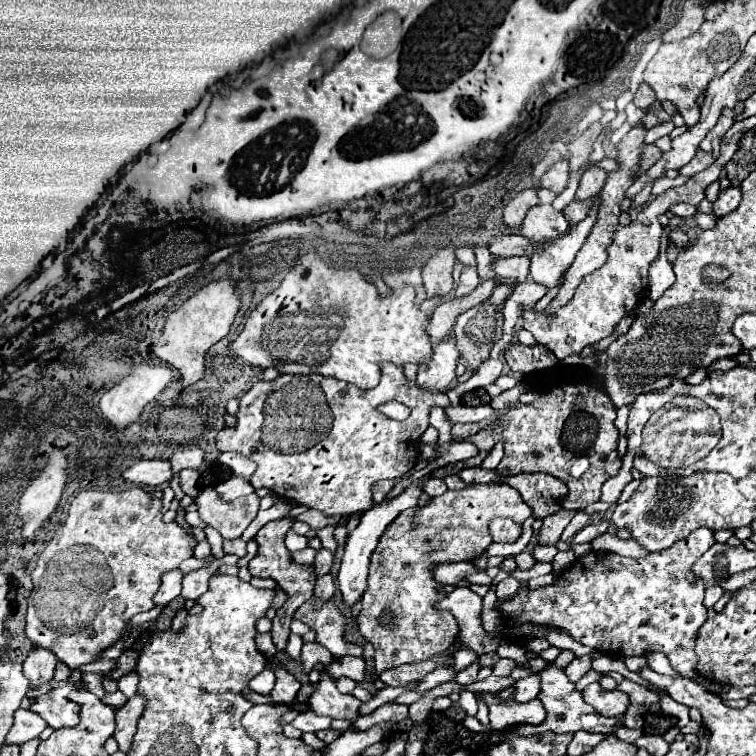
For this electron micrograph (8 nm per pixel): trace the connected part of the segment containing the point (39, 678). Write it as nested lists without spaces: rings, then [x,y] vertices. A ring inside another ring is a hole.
[[[35,647],[23,661],[23,675],[31,681],[31,687],[47,685],[55,675],[55,663],[57,659],[51,655],[51,651]]]

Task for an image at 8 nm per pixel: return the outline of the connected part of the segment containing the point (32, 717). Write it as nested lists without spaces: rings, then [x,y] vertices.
[[[19,709],[15,713],[15,723],[13,723],[11,731],[7,733],[5,743],[23,745],[23,743],[31,741],[33,737],[37,737],[45,727],[47,727],[47,721],[43,721],[39,717],[39,713],[31,711],[31,709]]]

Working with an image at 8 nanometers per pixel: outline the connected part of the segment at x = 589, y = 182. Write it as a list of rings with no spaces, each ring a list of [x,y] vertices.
[[[597,165],[589,167],[579,181],[579,189],[577,189],[575,199],[591,199],[591,197],[599,195],[607,183],[607,177],[609,177],[609,173],[605,169],[601,169]]]

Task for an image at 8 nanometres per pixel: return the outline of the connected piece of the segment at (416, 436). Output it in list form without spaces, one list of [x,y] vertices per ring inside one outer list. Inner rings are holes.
[[[383,363],[383,379],[375,389],[361,391],[359,387],[321,375],[279,375],[275,381],[259,381],[239,401],[237,425],[225,427],[217,435],[219,451],[235,451],[257,463],[251,485],[255,489],[267,487],[277,497],[295,501],[297,505],[309,505],[321,509],[325,515],[337,517],[361,517],[373,507],[371,485],[379,477],[403,477],[409,473],[421,455],[421,435],[429,427],[429,413],[433,407],[447,407],[449,397],[445,393],[431,395],[419,389],[415,383],[407,383],[403,367]],[[387,401],[401,401],[411,409],[411,415],[403,421],[393,421],[377,407]]]

